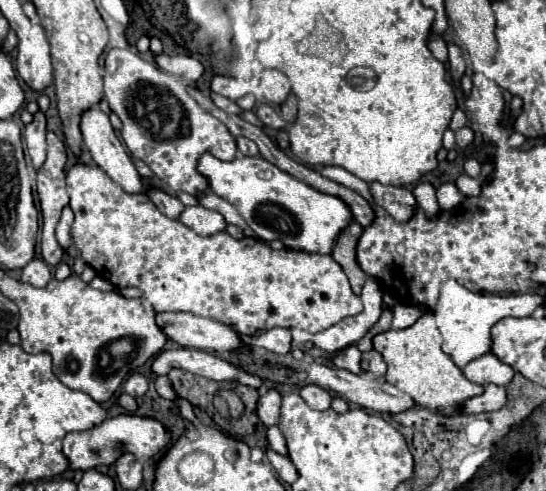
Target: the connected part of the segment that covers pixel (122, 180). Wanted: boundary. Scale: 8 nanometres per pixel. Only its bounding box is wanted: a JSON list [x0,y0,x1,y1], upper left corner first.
[80,107,142,193]

